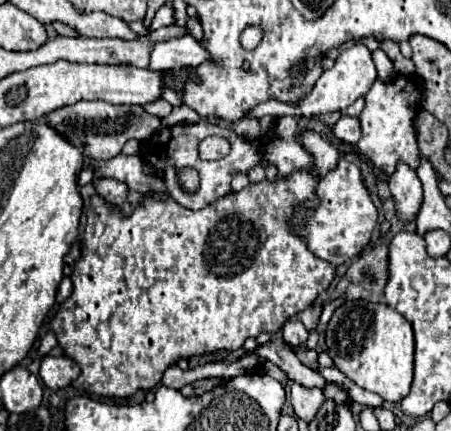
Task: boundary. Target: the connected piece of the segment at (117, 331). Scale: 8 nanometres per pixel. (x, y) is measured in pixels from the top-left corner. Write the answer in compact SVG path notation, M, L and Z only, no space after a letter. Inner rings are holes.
M300 130L298 132L298 142L302 144L302 148L312 156L314 160L314 170L294 170L290 174L290 178L282 178L278 176L276 182L272 184L268 178L262 182L250 182L246 188L242 188L240 192L230 192L224 198L208 204L202 210L188 210L184 206L180 206L170 194L166 194L166 198L156 200L152 194L144 194L140 206L134 206L132 214L126 218L114 204L104 202L102 196L92 196L92 208L88 214L88 224L86 224L86 232L84 232L84 244L82 244L82 256L74 266L72 272L72 282L74 282L74 292L72 296L60 304L60 310L56 310L54 316L48 318L48 322L44 322L44 326L40 328L40 334L46 332L54 332L58 338L58 344L64 352L64 356L72 358L78 362L78 366L82 368L82 376L80 376L80 384L74 384L76 388L90 392L90 394L98 394L98 396L114 396L114 398L126 398L136 394L136 390L152 390L164 370L172 364L176 364L180 358L190 358L196 354L206 354L206 352L216 352L216 350L228 350L234 352L238 348L242 348L244 340L250 336L258 336L260 332L270 332L276 334L282 324L290 318L294 318L298 312L306 310L322 290L328 288L328 284L334 278L334 266L318 256L314 256L306 242L294 234L292 224L290 224L290 216L292 212L302 206L302 208L316 208L320 204L320 198L316 194L316 186L320 182L320 178L324 174L328 174L330 170L336 168L338 160L340 160L340 152L326 140L322 140L320 134L312 132L312 130Z

